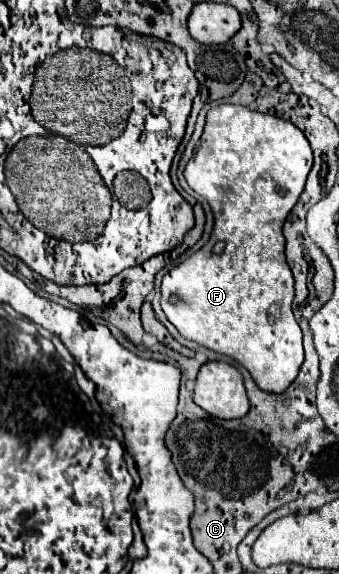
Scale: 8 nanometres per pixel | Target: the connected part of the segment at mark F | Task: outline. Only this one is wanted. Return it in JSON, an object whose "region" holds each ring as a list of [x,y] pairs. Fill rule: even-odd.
{"region":[[[222,103],[218,107],[212,107],[208,111],[208,115],[206,115],[206,125],[204,125],[204,133],[202,133],[202,137],[198,141],[196,155],[194,155],[194,159],[188,161],[188,165],[184,169],[184,177],[186,177],[188,185],[210,203],[210,207],[214,211],[214,219],[216,219],[214,221],[214,231],[212,231],[212,237],[208,239],[208,243],[200,251],[196,251],[186,261],[176,265],[162,279],[162,311],[166,313],[168,321],[180,331],[180,335],[190,339],[190,341],[196,341],[196,343],[200,343],[200,345],[204,345],[204,347],[208,347],[212,351],[230,355],[242,367],[246,367],[250,371],[250,375],[254,377],[256,385],[262,391],[268,391],[268,393],[284,393],[288,389],[288,385],[296,379],[296,375],[300,371],[300,365],[304,361],[302,331],[300,331],[300,325],[296,323],[296,319],[292,315],[294,277],[292,277],[290,267],[288,267],[286,257],[284,257],[282,225],[284,225],[288,213],[292,211],[292,207],[296,205],[300,193],[304,191],[304,183],[306,183],[306,175],[310,173],[310,167],[312,167],[312,149],[310,149],[308,141],[304,139],[302,131],[298,127],[294,127],[290,121],[284,121],[284,119],[272,117],[272,115],[264,115],[264,113],[258,113],[258,111],[250,111],[248,107],[242,107],[242,105],[230,105],[230,103],[226,105],[226,103]]]}

